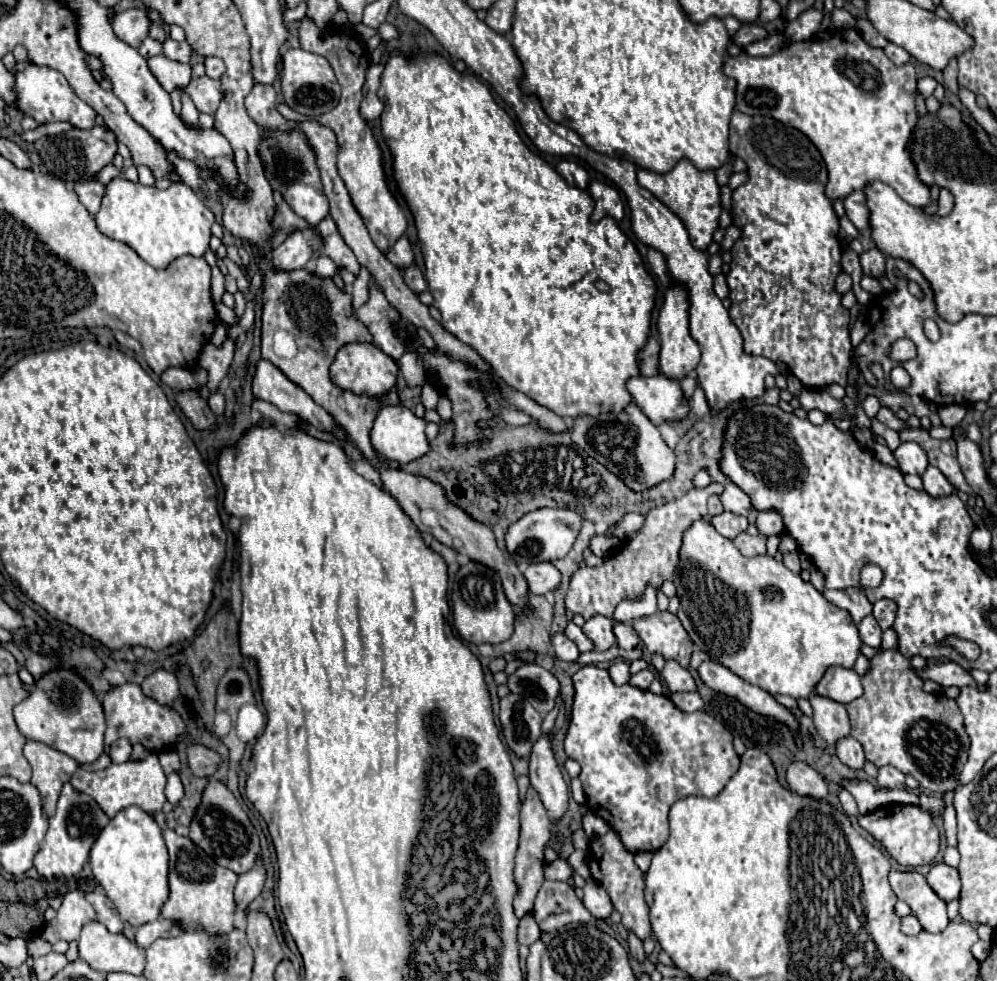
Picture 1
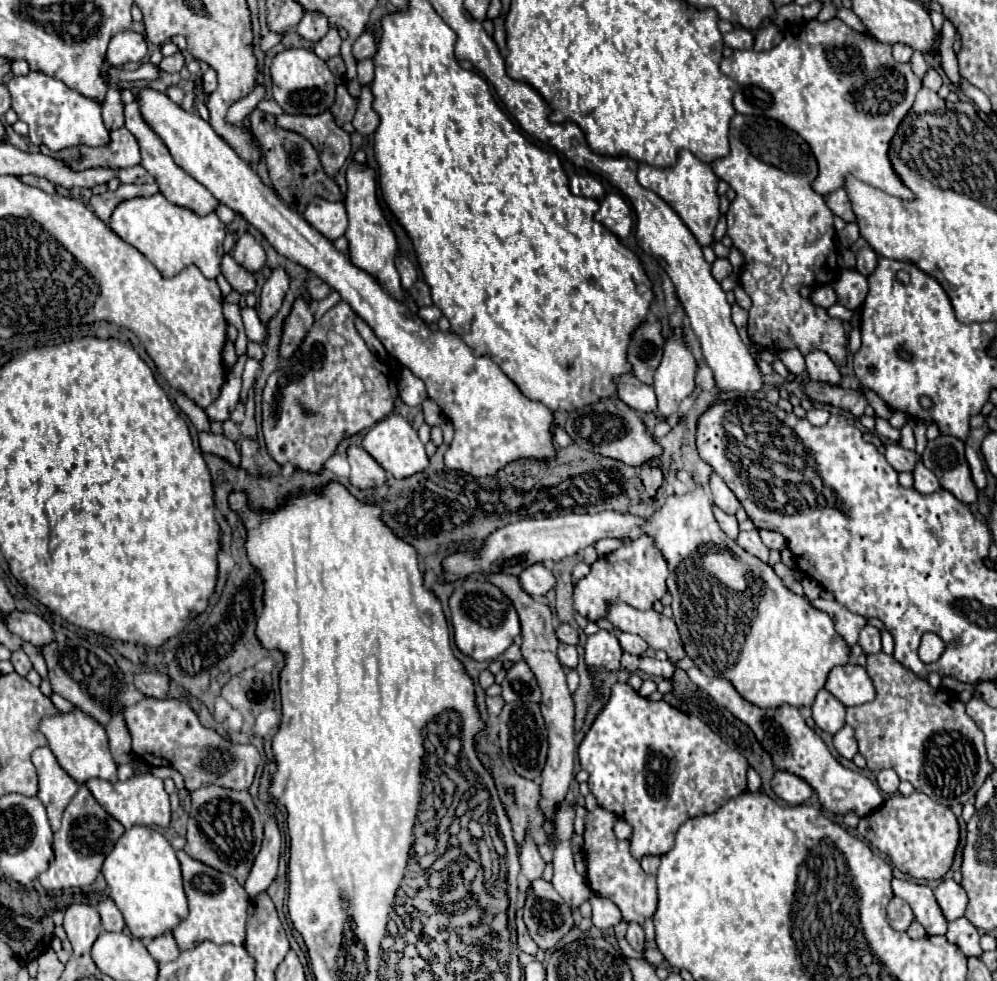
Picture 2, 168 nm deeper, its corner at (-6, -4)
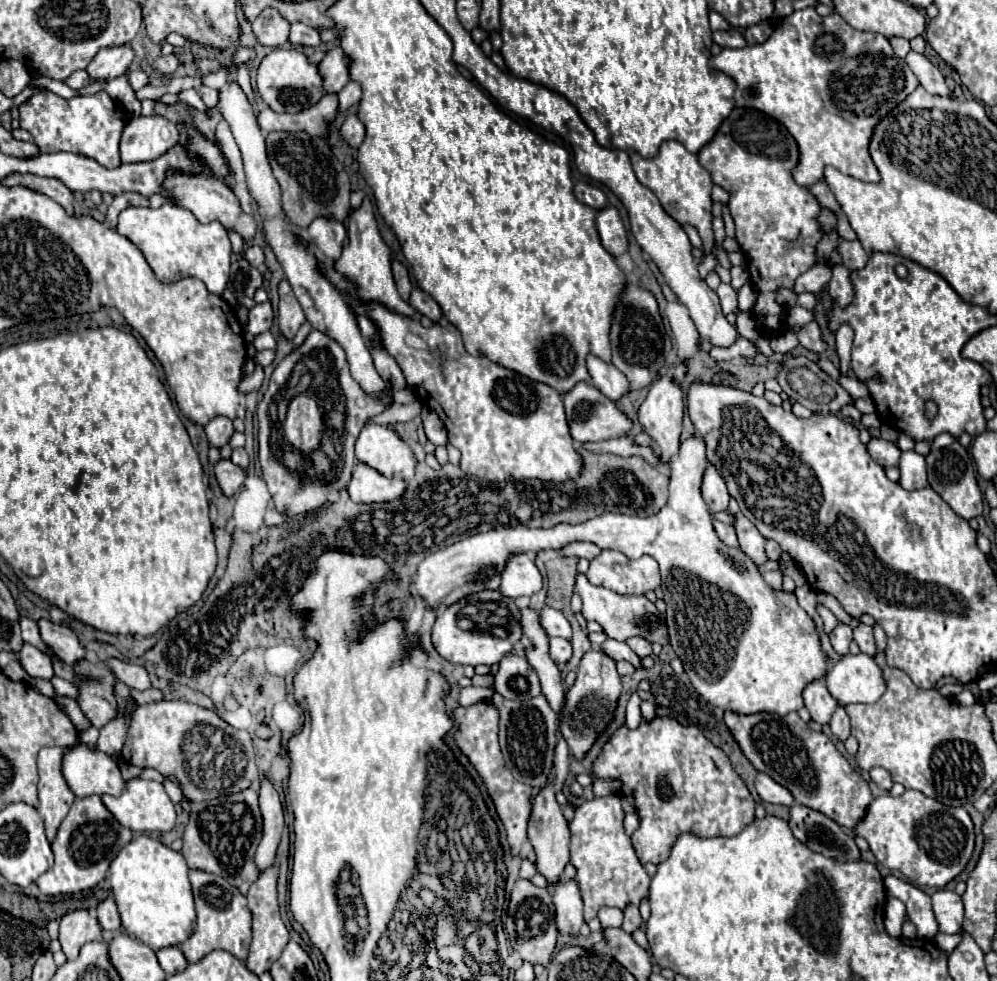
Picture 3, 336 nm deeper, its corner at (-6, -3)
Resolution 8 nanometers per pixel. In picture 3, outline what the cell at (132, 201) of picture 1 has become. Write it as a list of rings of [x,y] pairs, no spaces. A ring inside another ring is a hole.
[[[164,203],[158,209],[128,207],[118,217],[118,233],[130,239],[146,257],[160,283],[176,283],[186,277],[200,279],[214,295],[222,295],[230,271],[230,239],[216,221],[204,225],[188,209]]]

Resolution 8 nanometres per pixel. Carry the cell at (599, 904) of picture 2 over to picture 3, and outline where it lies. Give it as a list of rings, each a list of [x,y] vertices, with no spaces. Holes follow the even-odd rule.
[[[602,907],[598,911],[598,919],[600,919],[602,927],[620,927],[622,925],[622,909]]]

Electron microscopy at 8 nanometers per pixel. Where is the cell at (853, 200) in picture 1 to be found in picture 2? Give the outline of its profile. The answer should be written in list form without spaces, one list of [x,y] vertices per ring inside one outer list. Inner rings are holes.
[[[838,188],[836,192],[828,194],[828,196],[826,196],[826,204],[828,204],[830,210],[832,210],[836,216],[840,216],[844,222],[856,222],[856,216],[854,216],[854,212],[852,212],[852,204],[850,204],[848,194],[846,194],[844,188]]]

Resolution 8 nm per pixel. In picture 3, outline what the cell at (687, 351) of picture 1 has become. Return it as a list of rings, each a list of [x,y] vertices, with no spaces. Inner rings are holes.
[[[662,377],[650,385],[646,401],[638,409],[638,421],[652,443],[660,449],[660,461],[668,463],[678,451],[680,431],[684,415],[684,397],[680,387],[670,379]]]

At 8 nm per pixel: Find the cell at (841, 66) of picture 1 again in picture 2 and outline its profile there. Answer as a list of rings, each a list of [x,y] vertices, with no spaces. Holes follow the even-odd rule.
[[[832,18],[824,24],[818,20],[808,20],[786,30],[784,40],[772,50],[734,50],[730,58],[724,58],[720,62],[720,70],[738,84],[738,90],[734,94],[736,112],[750,116],[762,114],[780,120],[810,144],[820,170],[818,178],[812,184],[818,194],[828,196],[828,192],[842,188],[846,176],[852,174],[854,178],[896,198],[914,200],[912,192],[904,186],[900,176],[896,176],[896,170],[888,160],[888,148],[892,136],[896,134],[896,128],[900,126],[900,120],[904,120],[904,116],[910,112],[922,82],[912,72],[910,64],[900,64],[892,58],[890,44],[872,42],[868,34],[852,30],[840,18]]]

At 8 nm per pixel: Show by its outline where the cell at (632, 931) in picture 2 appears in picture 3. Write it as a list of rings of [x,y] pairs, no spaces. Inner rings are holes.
[[[628,905],[628,907],[624,909],[624,923],[622,923],[622,929],[628,931],[628,933],[632,933],[634,929],[640,927],[640,923],[642,923],[642,917],[640,917],[638,907],[636,907],[636,905]]]

